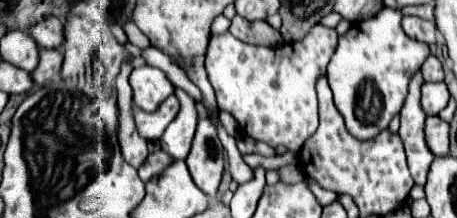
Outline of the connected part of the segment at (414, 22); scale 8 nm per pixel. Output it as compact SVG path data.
M404 16L402 18L402 28L404 32L418 40L418 42L426 42L426 44L434 44L436 42L436 26L434 22L416 18L416 16Z

